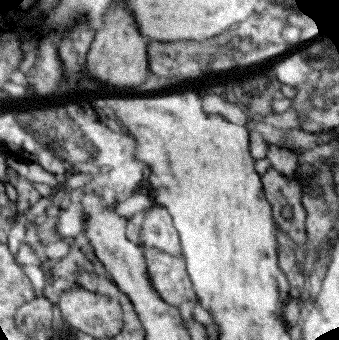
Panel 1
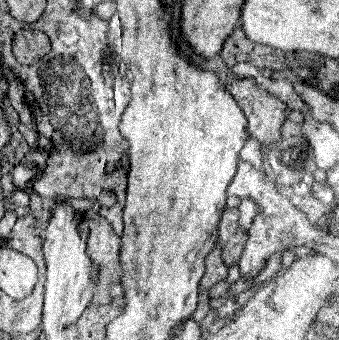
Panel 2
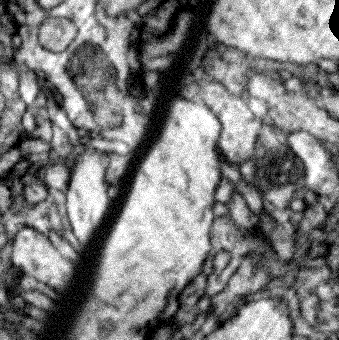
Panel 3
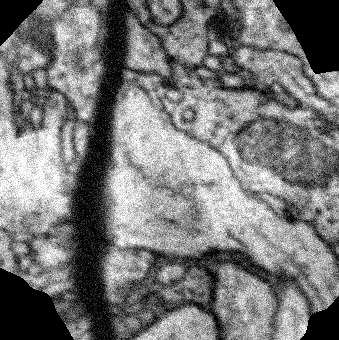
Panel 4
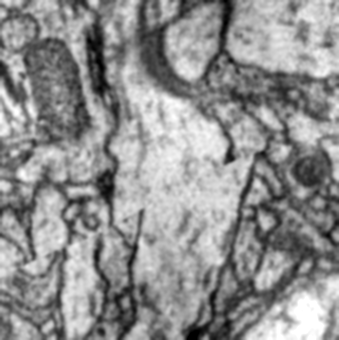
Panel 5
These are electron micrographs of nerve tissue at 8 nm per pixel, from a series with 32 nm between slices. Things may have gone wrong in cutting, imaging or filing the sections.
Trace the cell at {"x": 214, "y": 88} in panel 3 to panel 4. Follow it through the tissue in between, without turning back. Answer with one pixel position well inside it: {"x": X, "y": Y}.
{"x": 113, "y": 267}

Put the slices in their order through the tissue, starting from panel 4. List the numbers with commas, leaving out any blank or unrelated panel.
4, 2, 5, 1, 3

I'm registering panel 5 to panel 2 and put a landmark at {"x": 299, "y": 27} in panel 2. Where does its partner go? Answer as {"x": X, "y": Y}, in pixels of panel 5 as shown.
{"x": 283, "y": 50}

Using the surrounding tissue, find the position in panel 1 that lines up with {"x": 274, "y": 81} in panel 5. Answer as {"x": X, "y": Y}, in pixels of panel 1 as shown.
{"x": 209, "y": 46}

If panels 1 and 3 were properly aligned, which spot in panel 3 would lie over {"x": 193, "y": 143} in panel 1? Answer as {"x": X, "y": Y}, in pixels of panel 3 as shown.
{"x": 161, "y": 152}

